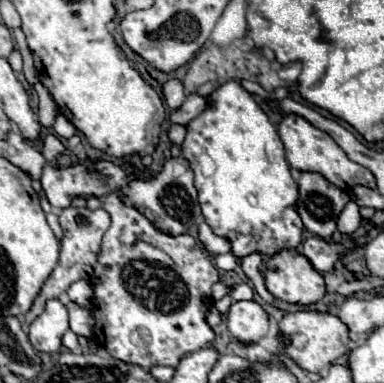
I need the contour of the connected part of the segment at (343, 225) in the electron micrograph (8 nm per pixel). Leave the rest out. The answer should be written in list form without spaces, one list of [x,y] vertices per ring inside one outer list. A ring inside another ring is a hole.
[[[350,200],[338,216],[338,230],[342,234],[352,234],[356,232],[358,226],[360,226],[360,210],[358,210],[358,204]]]

